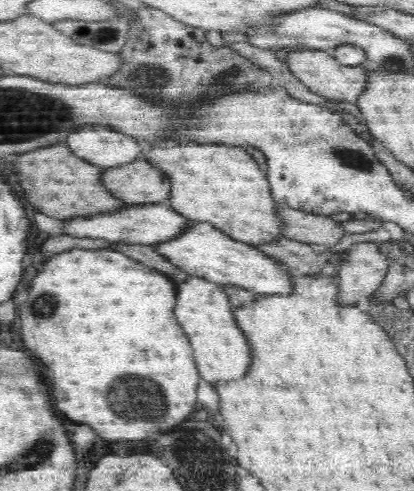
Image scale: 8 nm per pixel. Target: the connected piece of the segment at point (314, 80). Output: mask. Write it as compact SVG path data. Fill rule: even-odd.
M300 49L295 53L287 55L286 65L288 66L288 70L290 70L294 76L298 77L308 89L337 102L355 104L360 95L363 94L363 91L370 85L370 76L366 75L366 64L357 66L342 65L334 56L328 55L325 50Z

